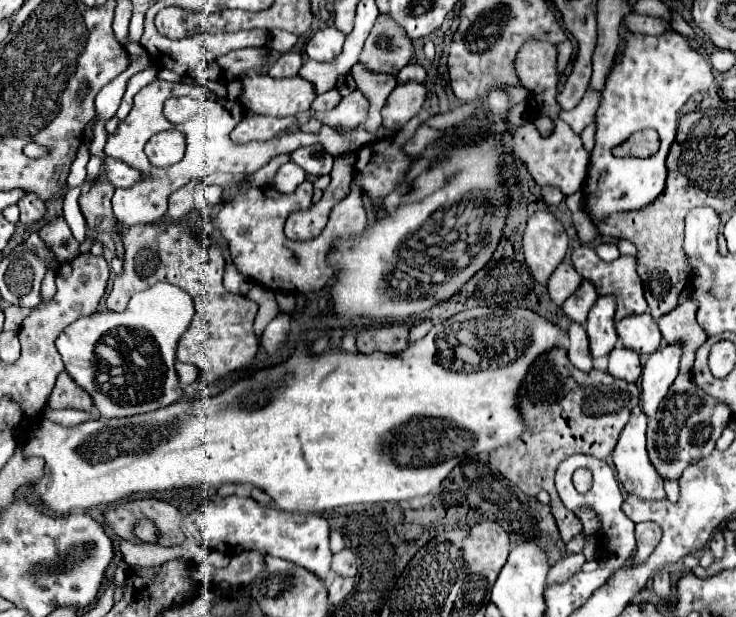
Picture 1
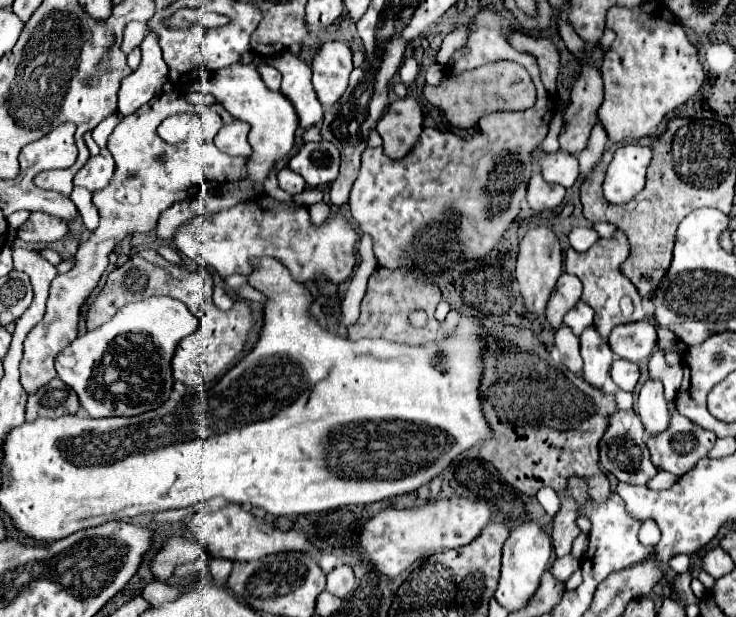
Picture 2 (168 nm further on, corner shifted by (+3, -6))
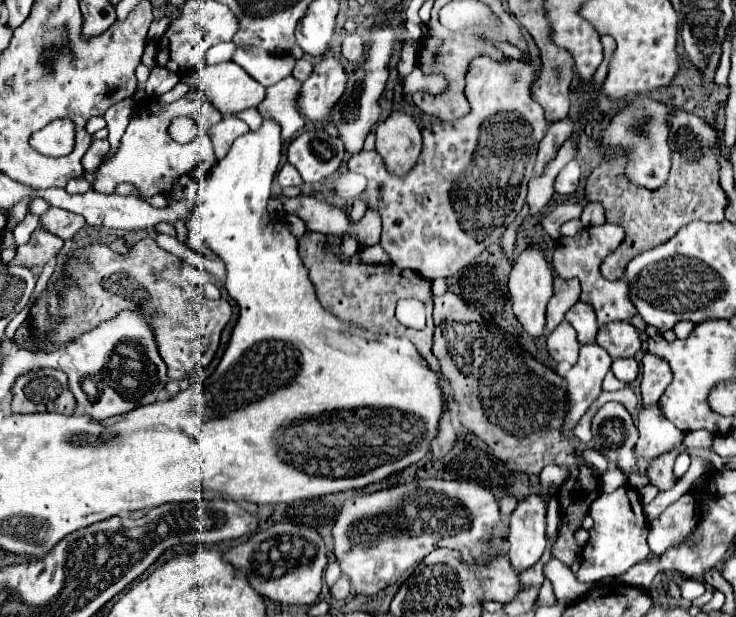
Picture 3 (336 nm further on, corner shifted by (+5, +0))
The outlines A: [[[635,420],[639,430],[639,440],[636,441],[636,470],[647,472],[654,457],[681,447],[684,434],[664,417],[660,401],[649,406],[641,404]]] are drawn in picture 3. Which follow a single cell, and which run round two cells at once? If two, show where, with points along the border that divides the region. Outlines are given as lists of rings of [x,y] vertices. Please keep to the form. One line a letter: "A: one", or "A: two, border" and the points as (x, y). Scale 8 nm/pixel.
A: one

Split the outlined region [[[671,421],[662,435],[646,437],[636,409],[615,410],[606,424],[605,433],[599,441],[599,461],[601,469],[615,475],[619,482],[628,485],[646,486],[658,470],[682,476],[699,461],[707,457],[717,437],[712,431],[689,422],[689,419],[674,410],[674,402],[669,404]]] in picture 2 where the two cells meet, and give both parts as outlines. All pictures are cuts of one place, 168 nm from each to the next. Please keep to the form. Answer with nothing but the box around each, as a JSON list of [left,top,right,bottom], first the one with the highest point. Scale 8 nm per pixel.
[[646,402,717,476],[599,409,658,486]]

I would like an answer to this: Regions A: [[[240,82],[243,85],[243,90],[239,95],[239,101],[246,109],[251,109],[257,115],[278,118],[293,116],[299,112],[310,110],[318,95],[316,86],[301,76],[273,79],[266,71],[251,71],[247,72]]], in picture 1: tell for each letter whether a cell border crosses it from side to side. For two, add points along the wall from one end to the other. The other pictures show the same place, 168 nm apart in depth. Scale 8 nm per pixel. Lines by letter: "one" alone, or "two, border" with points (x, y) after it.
A: one

